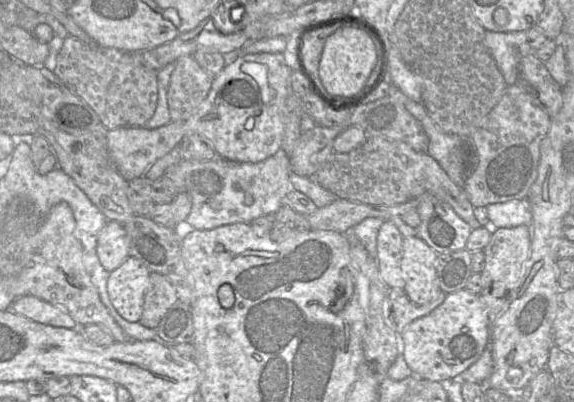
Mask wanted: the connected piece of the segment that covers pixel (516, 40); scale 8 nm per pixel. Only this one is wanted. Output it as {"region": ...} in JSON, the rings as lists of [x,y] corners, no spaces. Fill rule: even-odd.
{"region":[[[486,30],[485,32],[485,44],[508,86],[514,85],[517,82],[519,75],[519,63],[521,59],[530,54],[536,55],[537,50],[531,48],[528,43],[528,34],[529,30],[512,32],[493,32]]]}

